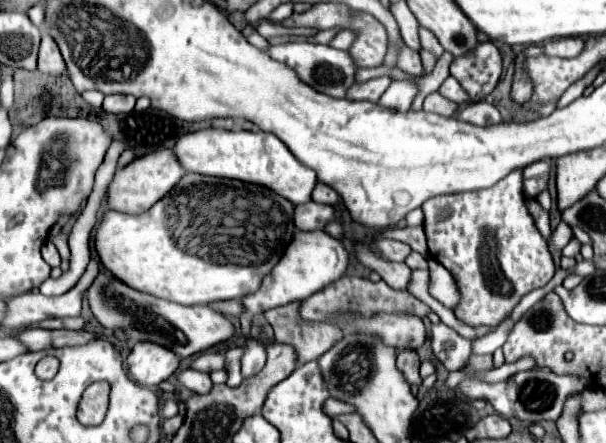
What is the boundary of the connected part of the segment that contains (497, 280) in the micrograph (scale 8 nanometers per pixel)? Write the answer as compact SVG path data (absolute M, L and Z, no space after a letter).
M515 169L513 173L509 173L509 177L503 177L489 189L433 197L425 201L421 209L425 213L423 227L427 233L429 255L433 255L433 259L453 275L461 293L461 303L455 309L455 315L467 325L499 325L523 295L537 287L543 287L555 273L555 263L549 253L547 241L537 231L535 221L527 209L527 201L523 195L523 169Z

